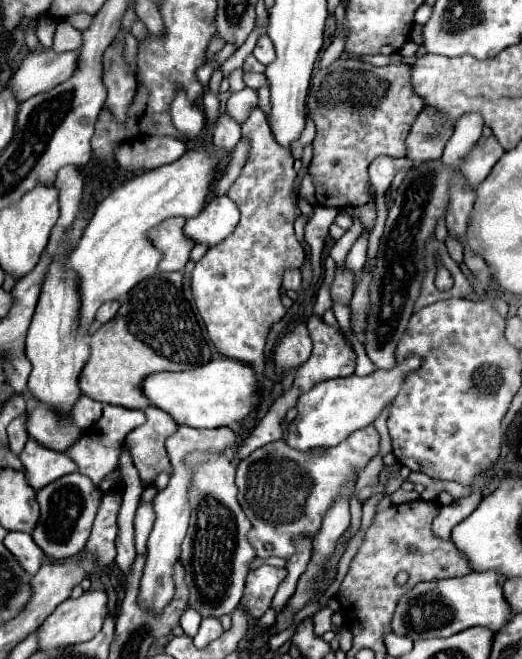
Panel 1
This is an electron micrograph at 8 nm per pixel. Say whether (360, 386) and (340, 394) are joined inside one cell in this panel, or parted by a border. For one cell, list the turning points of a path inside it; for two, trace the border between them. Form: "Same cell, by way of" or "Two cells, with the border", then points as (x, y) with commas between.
Same cell, by way of (350, 394)

